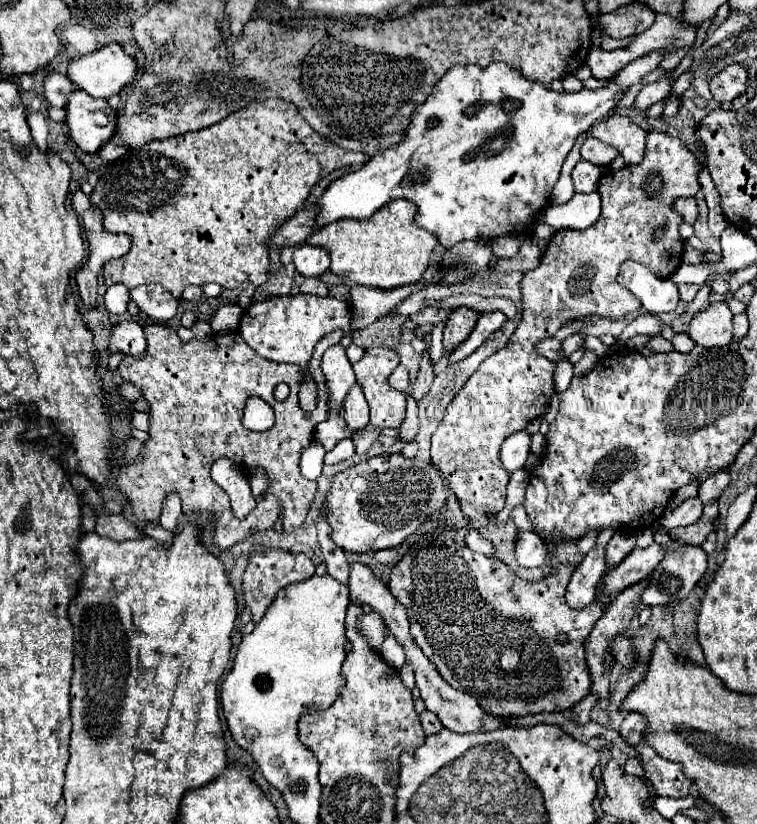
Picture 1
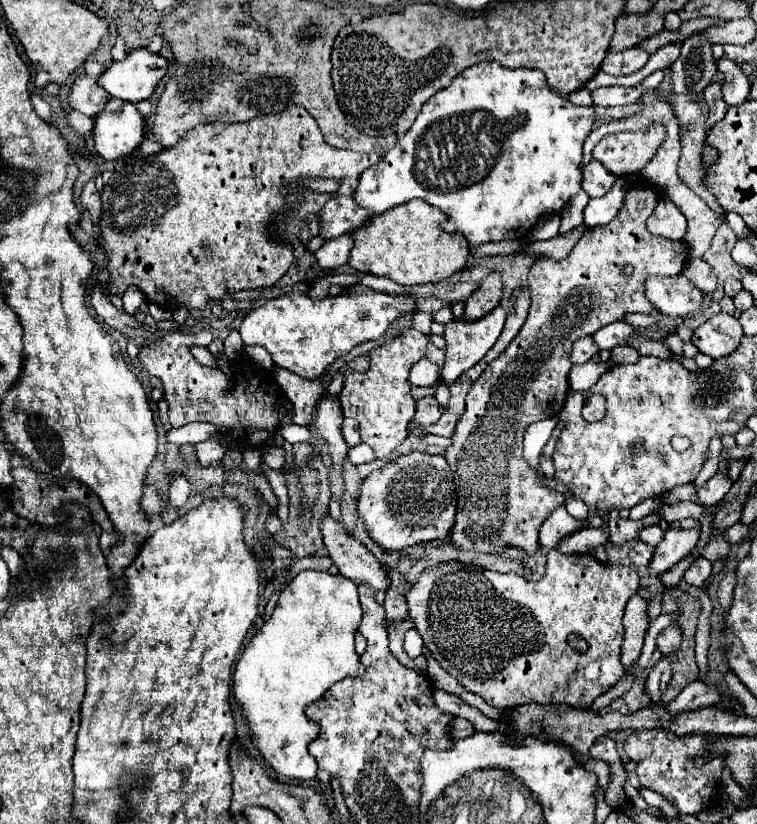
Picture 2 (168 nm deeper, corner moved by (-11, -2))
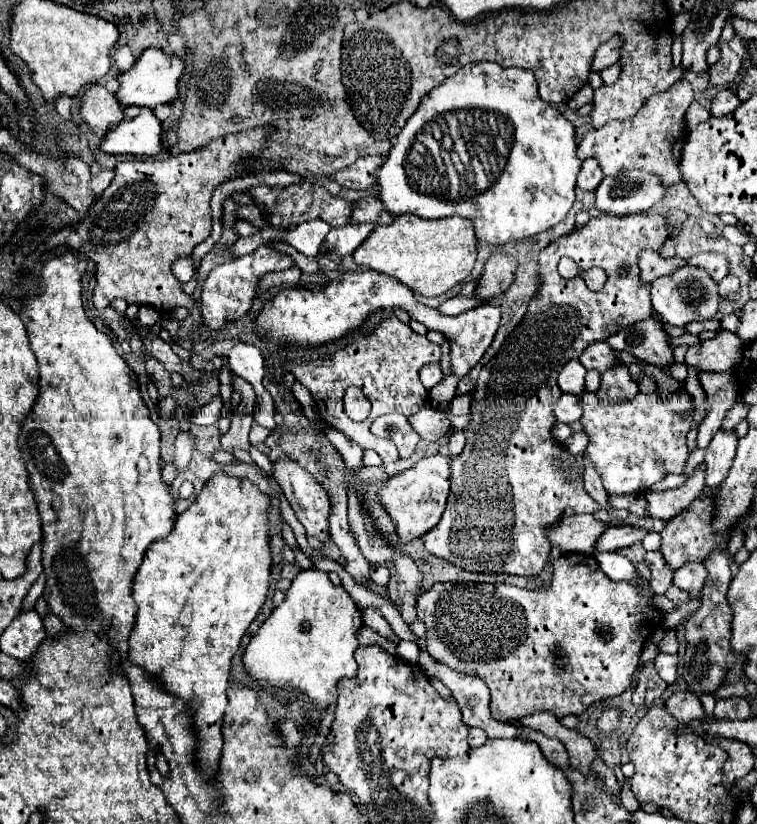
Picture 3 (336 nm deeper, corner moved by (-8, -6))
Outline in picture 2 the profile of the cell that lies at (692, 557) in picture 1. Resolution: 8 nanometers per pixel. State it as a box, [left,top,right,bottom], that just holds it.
[685,557,713,587]

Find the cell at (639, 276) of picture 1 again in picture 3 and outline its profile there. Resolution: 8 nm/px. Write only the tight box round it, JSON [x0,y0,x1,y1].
[652,265,718,327]

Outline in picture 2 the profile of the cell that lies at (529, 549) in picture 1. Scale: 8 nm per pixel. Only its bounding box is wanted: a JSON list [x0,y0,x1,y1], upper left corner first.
[557,527,607,555]

